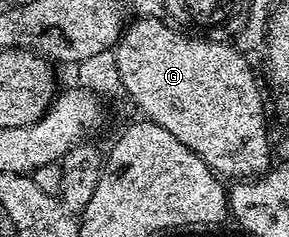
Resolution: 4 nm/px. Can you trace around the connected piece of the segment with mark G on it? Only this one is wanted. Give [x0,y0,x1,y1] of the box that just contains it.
[115,16,271,179]

